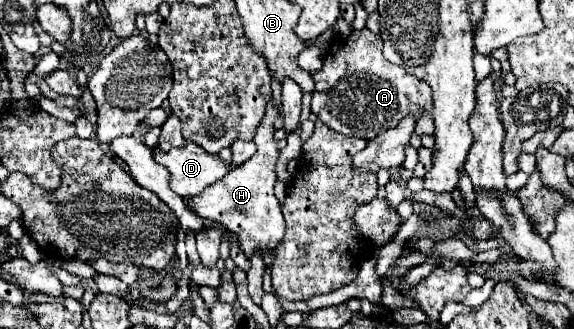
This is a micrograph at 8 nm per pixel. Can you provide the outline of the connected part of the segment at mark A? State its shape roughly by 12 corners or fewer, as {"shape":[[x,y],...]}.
{"shape":[[367,28],[333,36],[311,112],[373,140],[433,114],[423,80]]}

